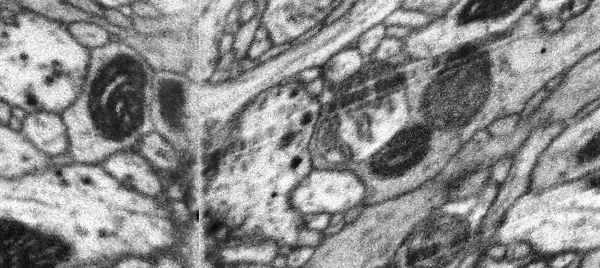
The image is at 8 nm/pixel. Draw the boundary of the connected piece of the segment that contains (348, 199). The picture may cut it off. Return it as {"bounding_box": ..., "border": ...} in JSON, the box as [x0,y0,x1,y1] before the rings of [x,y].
{"bounding_box":[292,167,368,216],"border":[[[342,167],[340,169],[315,169],[308,178],[306,178],[297,188],[292,195],[293,206],[300,211],[301,214],[307,216],[308,214],[321,214],[321,213],[337,213],[348,211],[348,209],[354,209],[358,205],[364,204],[364,207],[368,207],[365,203],[367,196],[366,183],[362,181],[360,176],[356,175],[354,171],[344,171]]]}

